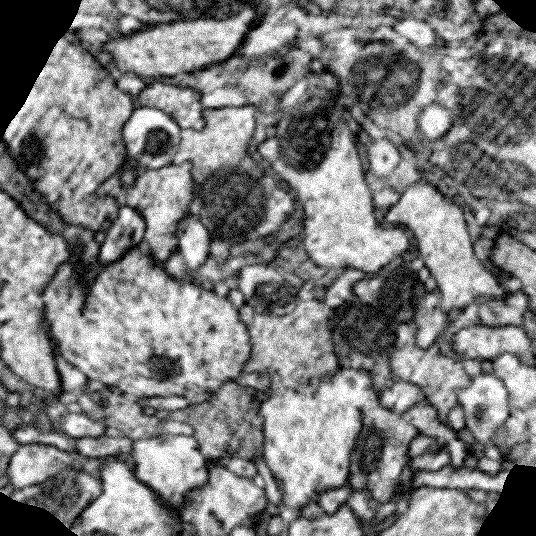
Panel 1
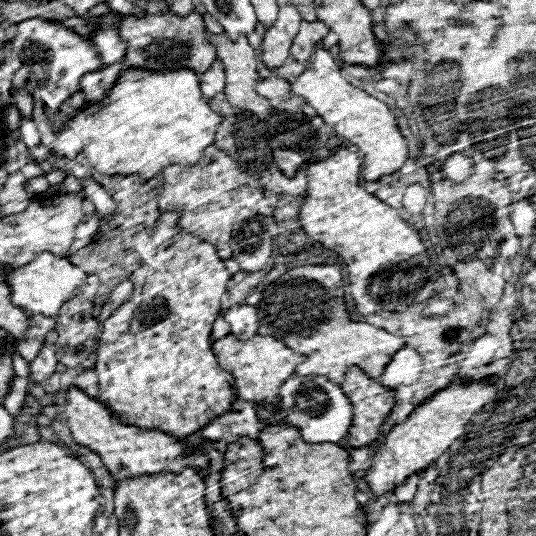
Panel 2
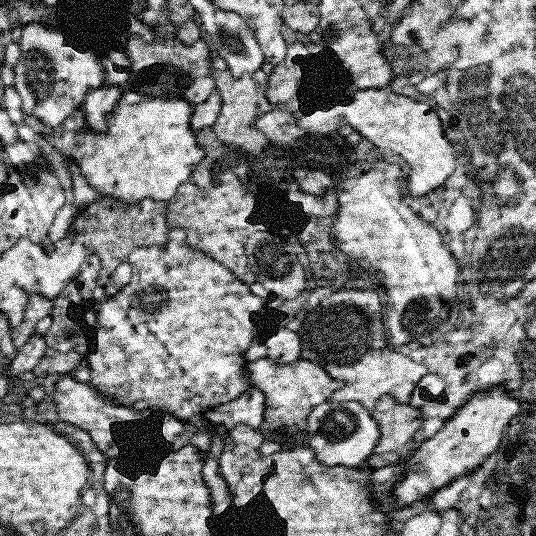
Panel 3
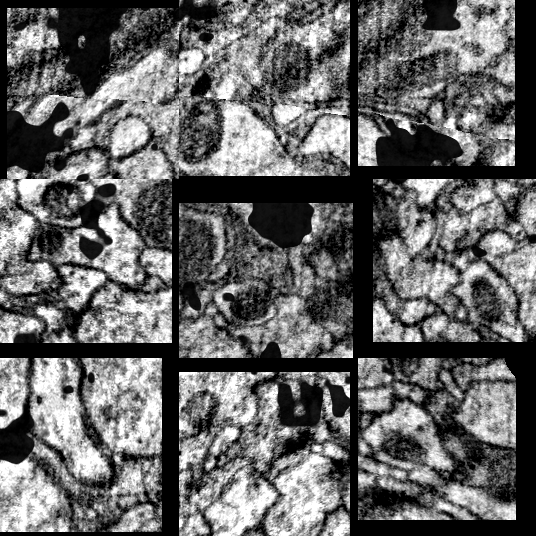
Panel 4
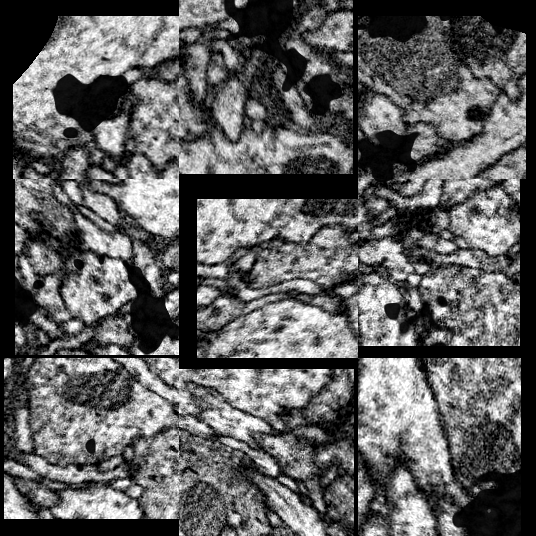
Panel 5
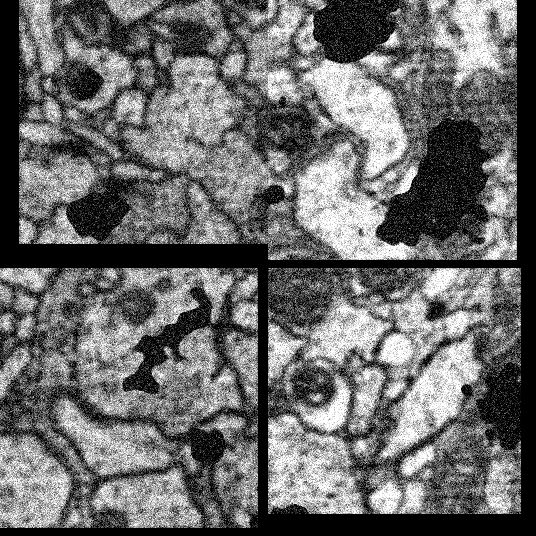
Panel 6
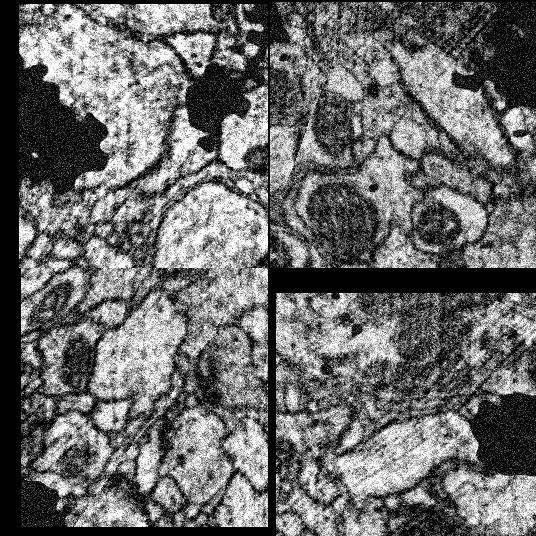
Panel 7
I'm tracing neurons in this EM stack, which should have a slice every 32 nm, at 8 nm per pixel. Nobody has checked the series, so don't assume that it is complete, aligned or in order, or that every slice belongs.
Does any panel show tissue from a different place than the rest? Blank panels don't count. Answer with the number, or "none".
5

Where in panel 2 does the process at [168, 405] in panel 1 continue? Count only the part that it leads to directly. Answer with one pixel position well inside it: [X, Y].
[120, 294]

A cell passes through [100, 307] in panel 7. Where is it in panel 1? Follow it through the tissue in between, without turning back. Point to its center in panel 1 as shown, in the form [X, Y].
[399, 397]

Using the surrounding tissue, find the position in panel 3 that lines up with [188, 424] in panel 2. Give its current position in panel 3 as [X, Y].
[190, 407]

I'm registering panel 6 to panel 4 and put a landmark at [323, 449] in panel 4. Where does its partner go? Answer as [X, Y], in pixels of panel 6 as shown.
[99, 164]

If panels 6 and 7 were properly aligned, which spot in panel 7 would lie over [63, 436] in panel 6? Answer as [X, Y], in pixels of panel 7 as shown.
[171, 188]

